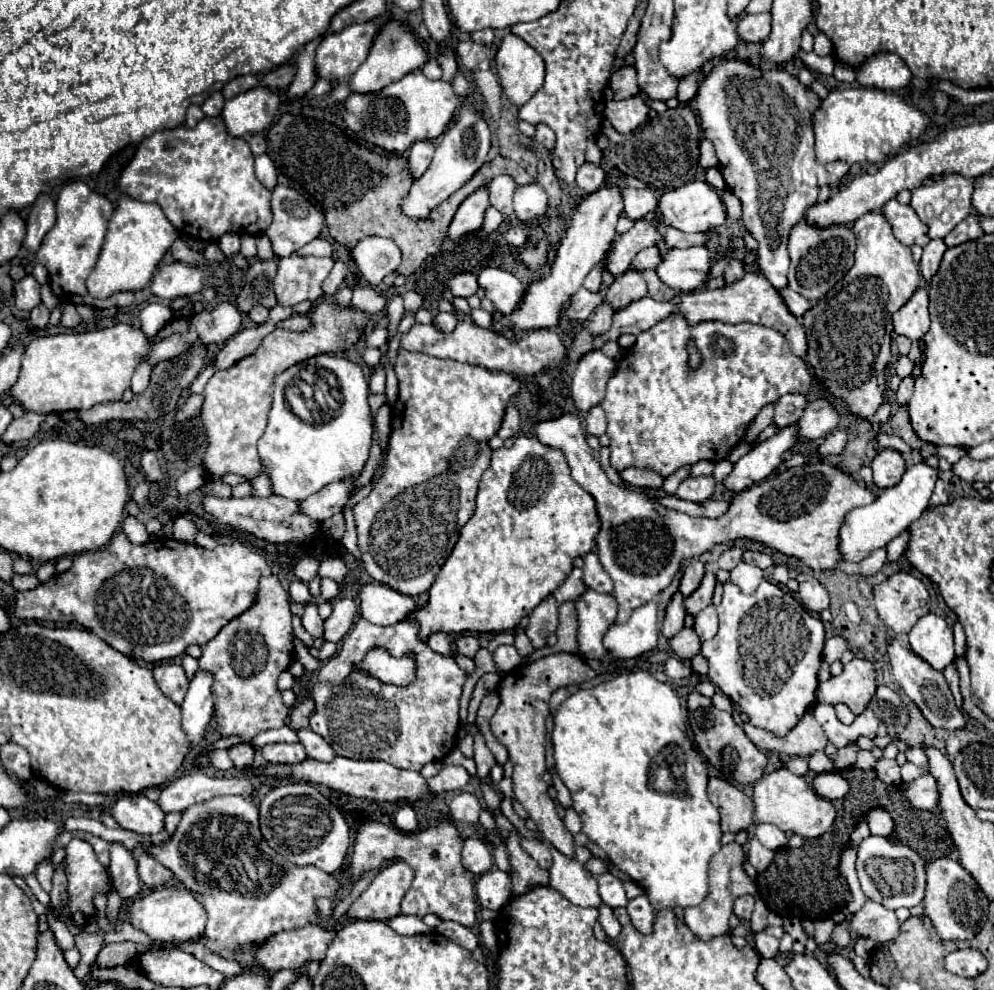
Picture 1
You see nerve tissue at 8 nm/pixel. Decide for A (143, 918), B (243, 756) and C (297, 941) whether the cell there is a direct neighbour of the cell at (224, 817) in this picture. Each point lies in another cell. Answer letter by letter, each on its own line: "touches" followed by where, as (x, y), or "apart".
A: touches (190, 891)
B: apart
C: touches (274, 934)

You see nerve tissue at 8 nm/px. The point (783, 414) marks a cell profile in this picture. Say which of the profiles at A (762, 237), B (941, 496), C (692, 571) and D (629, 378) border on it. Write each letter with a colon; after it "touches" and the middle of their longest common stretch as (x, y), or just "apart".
A: apart
B: apart
C: apart
D: touches (789, 393)

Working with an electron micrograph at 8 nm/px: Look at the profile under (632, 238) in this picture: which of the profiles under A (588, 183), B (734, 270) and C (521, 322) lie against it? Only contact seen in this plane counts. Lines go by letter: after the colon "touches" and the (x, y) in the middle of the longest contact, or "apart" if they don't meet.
A: apart
B: apart
C: touches (609, 248)

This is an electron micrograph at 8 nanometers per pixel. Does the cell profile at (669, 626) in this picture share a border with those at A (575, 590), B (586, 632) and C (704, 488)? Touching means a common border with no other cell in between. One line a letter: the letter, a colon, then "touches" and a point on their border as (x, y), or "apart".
A: apart
B: apart
C: apart

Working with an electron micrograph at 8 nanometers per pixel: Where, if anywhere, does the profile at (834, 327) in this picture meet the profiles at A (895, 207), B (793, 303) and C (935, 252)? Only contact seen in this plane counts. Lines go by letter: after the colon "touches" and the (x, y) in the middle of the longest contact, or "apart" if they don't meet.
A: touches (892, 230)
B: touches (806, 311)
C: touches (920, 272)

